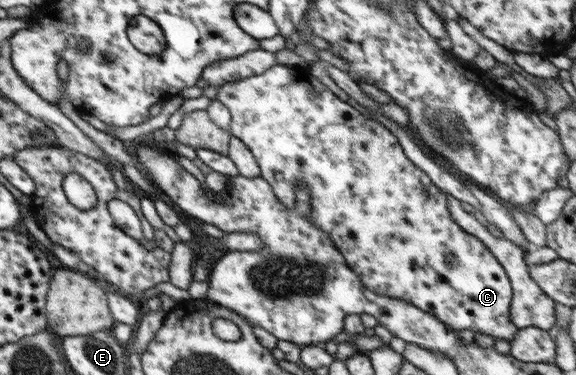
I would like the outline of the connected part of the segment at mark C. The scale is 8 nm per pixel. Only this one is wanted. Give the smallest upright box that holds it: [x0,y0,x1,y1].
[215,63,519,341]

